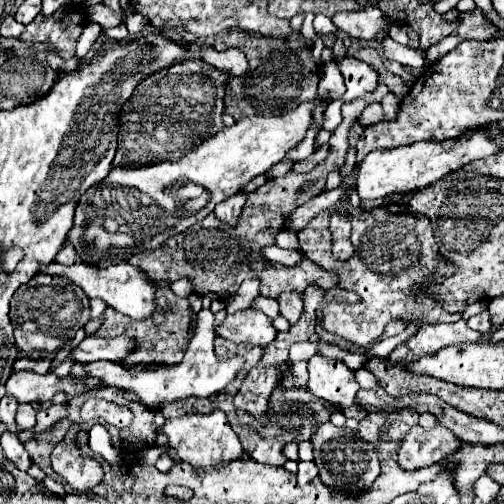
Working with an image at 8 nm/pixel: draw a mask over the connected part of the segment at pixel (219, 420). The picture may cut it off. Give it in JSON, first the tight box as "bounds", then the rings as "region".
{"bounds":[160,411,244,469],"region":[[[214,411],[210,415],[192,413],[192,415],[184,415],[176,421],[168,419],[160,431],[168,437],[168,445],[178,453],[178,459],[184,463],[190,463],[196,469],[218,467],[222,463],[230,463],[230,461],[238,459],[244,453],[238,435],[232,431],[232,427],[228,425],[228,419],[222,411]]]}

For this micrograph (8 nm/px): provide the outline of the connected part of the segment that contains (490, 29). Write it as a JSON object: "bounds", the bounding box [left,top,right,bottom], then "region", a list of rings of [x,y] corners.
{"bounds":[456,9,498,39],"region":[[[472,9],[468,13],[458,15],[460,23],[456,33],[464,39],[492,39],[498,37],[498,29],[484,17],[482,9]]]}

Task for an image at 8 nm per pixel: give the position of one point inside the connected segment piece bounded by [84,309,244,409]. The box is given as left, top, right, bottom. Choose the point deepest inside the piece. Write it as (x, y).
(200, 374)

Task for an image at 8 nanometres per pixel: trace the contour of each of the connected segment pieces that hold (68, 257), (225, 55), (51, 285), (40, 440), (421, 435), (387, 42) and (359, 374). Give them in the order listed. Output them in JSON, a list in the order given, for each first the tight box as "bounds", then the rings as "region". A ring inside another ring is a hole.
[{"bounds":[54,245,76,265],"region":[[[64,245],[62,251],[56,255],[54,261],[64,263],[64,265],[72,265],[72,263],[76,261],[76,251],[74,251],[74,247],[72,247],[72,245]]]},{"bounds":[200,47,248,75],"region":[[[204,47],[200,53],[200,59],[204,63],[210,63],[216,69],[228,71],[232,75],[242,75],[244,69],[248,67],[248,61],[240,49],[226,49],[226,51],[216,51],[214,47]]]},{"bounds":[10,275,90,359],"region":[[[36,275],[16,289],[10,303],[10,319],[20,351],[24,351],[28,359],[44,359],[54,355],[66,341],[74,339],[76,331],[90,321],[90,303],[84,291],[80,291],[74,283],[68,283],[68,279],[60,279],[56,275]],[[34,351],[42,351],[42,355],[32,357]]]},{"bounds":[24,431,52,471],"region":[[[42,431],[40,435],[36,435],[34,439],[30,439],[24,447],[26,447],[26,451],[30,453],[30,459],[36,463],[36,465],[40,465],[44,471],[50,471],[52,467],[50,467],[50,451],[52,451],[52,443],[48,441],[48,433],[50,431]]]},{"bounds":[398,425,458,471],"region":[[[416,425],[402,439],[402,445],[398,449],[398,465],[404,471],[430,467],[448,457],[454,447],[458,447],[454,431],[442,425],[436,425],[432,429]]]},{"bounds":[382,37,424,69],"region":[[[384,37],[382,39],[382,49],[384,49],[384,57],[386,59],[392,59],[392,61],[398,61],[406,67],[412,67],[412,69],[420,69],[424,67],[424,55],[422,51],[416,51],[416,49],[410,49],[406,45],[400,45],[396,41],[392,41],[390,37]]]},{"bounds":[354,369,378,389],"region":[[[360,369],[360,371],[356,371],[354,375],[356,375],[356,381],[360,383],[362,389],[372,389],[372,387],[378,385],[378,379],[376,379],[370,371],[362,371],[362,369]]]}]

